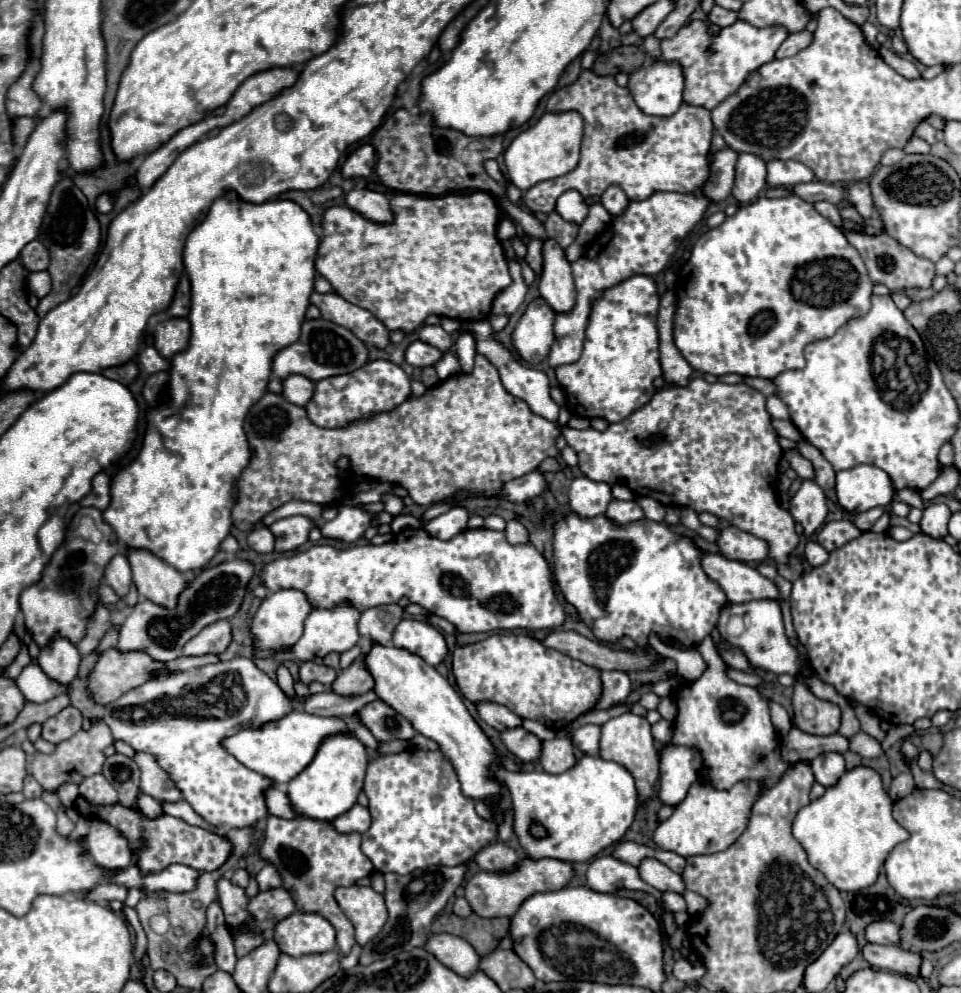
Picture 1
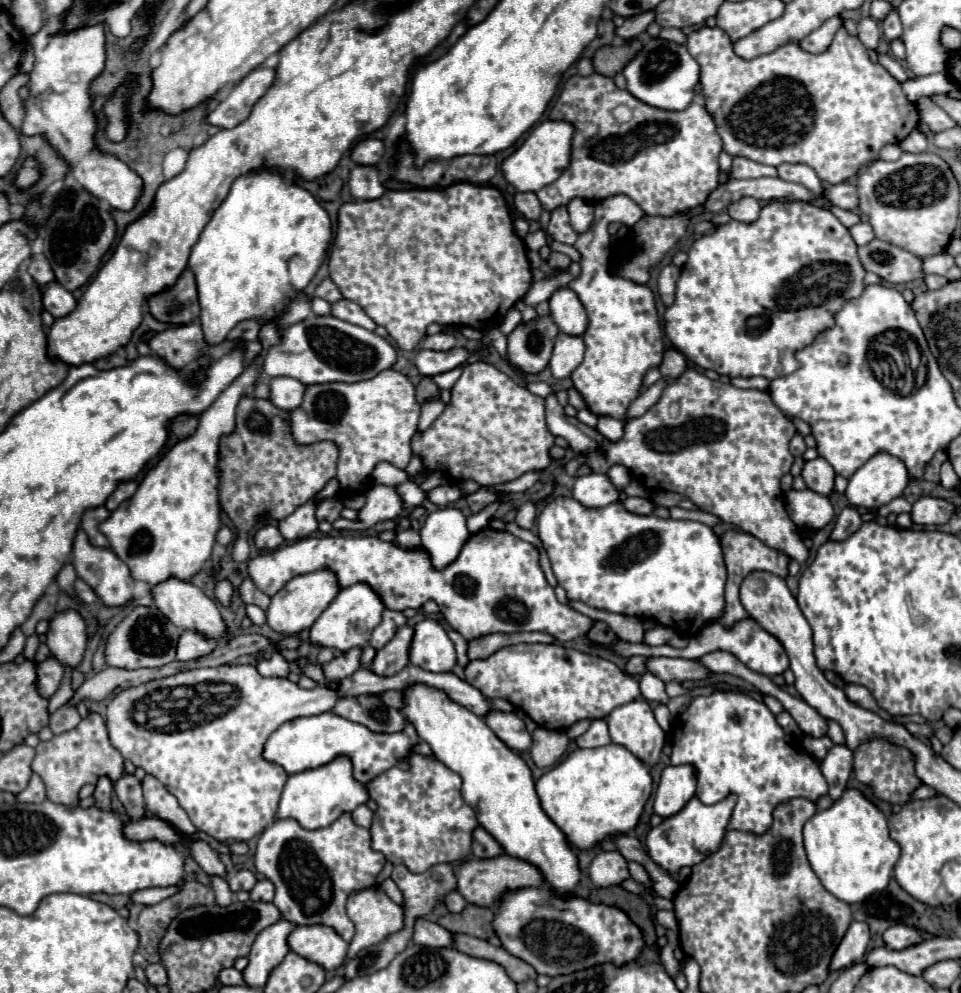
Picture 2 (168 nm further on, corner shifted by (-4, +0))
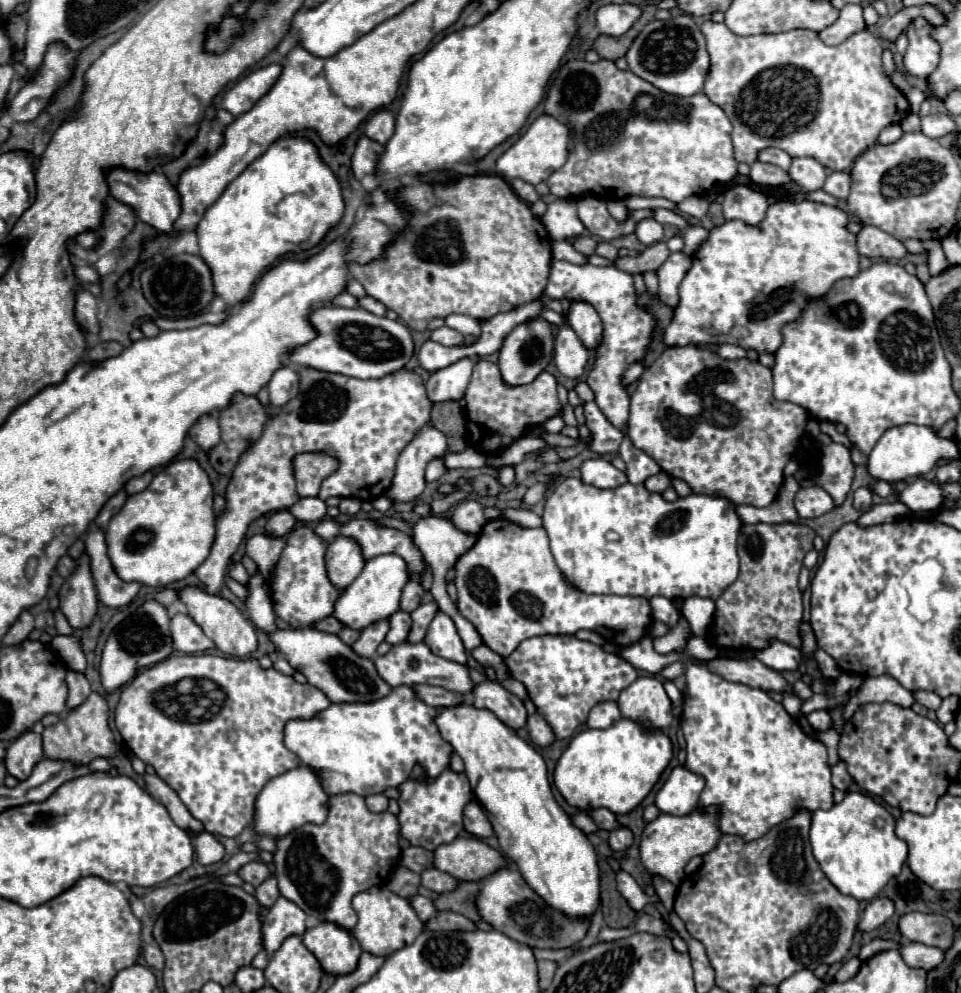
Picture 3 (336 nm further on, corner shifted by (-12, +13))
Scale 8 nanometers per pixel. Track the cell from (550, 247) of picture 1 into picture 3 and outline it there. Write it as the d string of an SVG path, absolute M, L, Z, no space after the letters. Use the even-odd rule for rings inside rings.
M570 301L570 309L566 311L566 321L578 333L578 337L588 349L594 349L600 343L602 321L590 303Z

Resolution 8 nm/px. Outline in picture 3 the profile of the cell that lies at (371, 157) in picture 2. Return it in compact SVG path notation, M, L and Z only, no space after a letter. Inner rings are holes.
M378 111L374 113L364 129L366 137L378 143L388 143L388 139L394 135L394 115L390 111Z

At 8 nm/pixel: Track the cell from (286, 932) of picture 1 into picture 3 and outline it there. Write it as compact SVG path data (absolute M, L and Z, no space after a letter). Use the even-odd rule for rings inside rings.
M330 921L306 929L302 941L316 955L322 969L332 975L344 975L344 971L352 971L362 953L362 947L360 943L356 945L352 931L346 931Z

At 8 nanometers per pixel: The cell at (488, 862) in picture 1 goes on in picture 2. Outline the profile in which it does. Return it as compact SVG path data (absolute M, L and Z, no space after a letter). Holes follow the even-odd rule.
M476 826L472 832L472 852L476 858L494 858L502 854L502 848L488 832L484 832L484 828Z

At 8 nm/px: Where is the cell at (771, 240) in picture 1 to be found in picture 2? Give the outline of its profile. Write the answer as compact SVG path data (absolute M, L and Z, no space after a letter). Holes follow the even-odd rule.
M772 200L766 204L760 212L760 218L752 224L740 224L736 220L730 220L724 226L718 226L712 234L702 236L694 242L694 252L692 248L688 250L688 262L682 268L680 280L676 282L676 300L672 306L666 308L664 314L664 332L672 346L682 352L686 358L690 358L696 366L704 370L716 370L718 374L728 374L728 376L764 376L768 380L774 380L776 376L786 376L792 374L800 364L794 358L794 352L812 344L818 332L830 328L834 324L834 314L842 308L842 304L850 298L856 298L864 290L864 274L866 270L862 268L856 252L856 242L852 240L850 232L846 226L840 224L840 220L826 208L818 208L810 202L784 202L784 200Z

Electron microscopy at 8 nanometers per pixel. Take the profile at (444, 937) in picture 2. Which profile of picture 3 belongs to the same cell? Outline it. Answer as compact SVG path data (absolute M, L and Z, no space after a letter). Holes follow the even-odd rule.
M416 895L416 897L412 897L412 899L410 899L410 903L412 903L412 907L414 907L414 911L418 913L418 917L420 917L420 921L422 921L422 923L428 923L428 921L430 921L430 919L434 919L434 917L436 917L436 913L438 913L438 909L436 909L434 901L432 901L432 899L428 899L428 897Z

